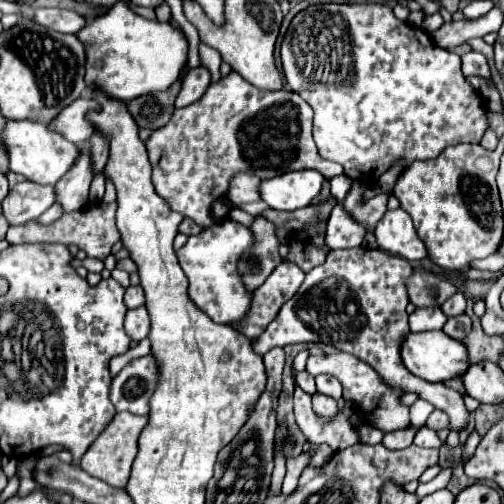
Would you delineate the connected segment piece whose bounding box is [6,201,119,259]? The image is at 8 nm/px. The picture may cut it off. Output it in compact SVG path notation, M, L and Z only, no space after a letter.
M101 201L85 205L81 211L75 211L71 215L63 215L51 225L39 225L35 223L25 223L23 227L10 227L6 234L6 240L12 244L33 244L33 243L61 243L65 247L77 245L87 253L87 257L97 257L105 259L111 253L113 243L119 241L119 231L115 227L115 203L103 205Z

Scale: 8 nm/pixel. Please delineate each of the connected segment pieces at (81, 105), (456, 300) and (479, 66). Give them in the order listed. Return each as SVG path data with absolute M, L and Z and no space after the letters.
M79 97L75 103L71 103L71 107L63 109L63 115L59 115L59 119L55 119L51 123L51 127L55 127L55 131L67 135L67 139L71 139L73 143L83 143L93 135L93 127L91 123L85 119L85 113L89 109L97 109L97 103L85 97Z
M455 293L451 299L447 299L443 305L441 305L443 313L447 317L453 317L453 315L459 315L465 311L465 295L463 293Z
M469 51L467 55L461 57L463 61L463 75L481 75L489 79L489 67L487 67L487 59L477 53L477 51Z

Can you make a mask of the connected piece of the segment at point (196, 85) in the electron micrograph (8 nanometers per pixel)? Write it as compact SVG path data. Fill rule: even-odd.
M205 67L189 69L183 77L183 85L181 85L181 91L175 100L175 108L183 108L185 105L199 101L201 95L207 91L209 83L211 83L211 75Z

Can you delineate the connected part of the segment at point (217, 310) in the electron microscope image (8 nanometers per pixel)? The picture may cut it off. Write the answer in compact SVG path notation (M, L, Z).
M223 219L223 223L217 223L211 229L203 229L199 235L191 235L187 243L177 251L179 265L189 279L189 297L215 323L235 325L249 317L253 291L243 285L237 263L253 245L255 235L251 229L233 219Z

